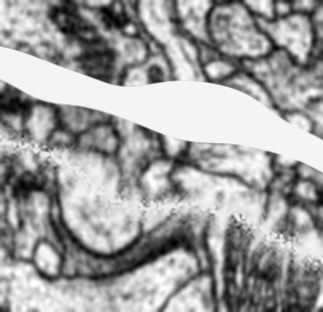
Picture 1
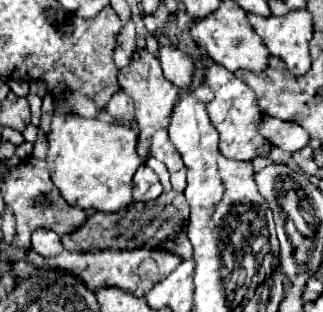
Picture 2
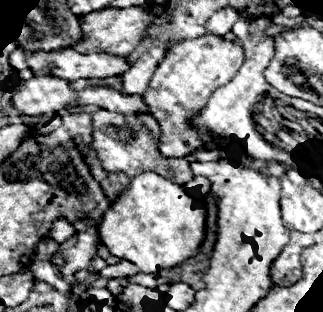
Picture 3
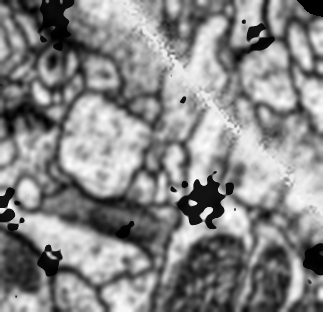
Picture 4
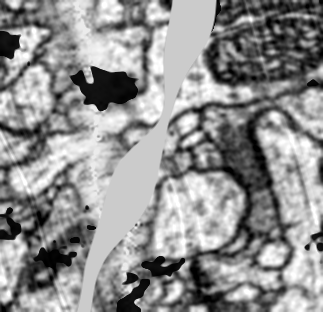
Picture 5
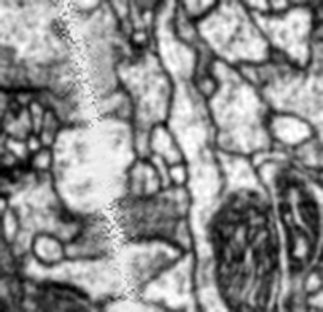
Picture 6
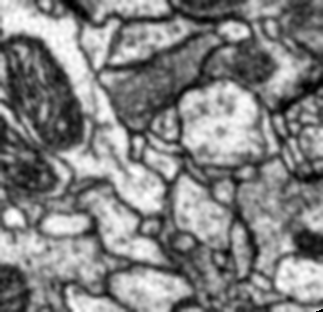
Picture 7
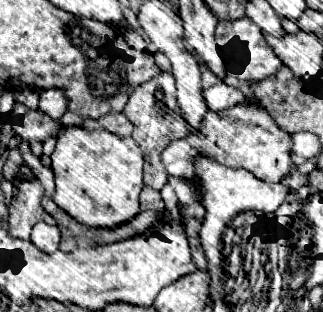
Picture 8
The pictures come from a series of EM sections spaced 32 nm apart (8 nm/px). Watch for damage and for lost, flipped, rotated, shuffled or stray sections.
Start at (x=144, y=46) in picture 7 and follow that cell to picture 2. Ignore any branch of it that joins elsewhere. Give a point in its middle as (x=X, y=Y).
(x=137, y=271)

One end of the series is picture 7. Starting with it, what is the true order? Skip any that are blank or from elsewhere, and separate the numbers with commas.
7, 2, 6, 4, 5, 1, 8, 3

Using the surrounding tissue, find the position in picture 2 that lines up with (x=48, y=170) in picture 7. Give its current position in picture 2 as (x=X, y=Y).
(x=271, y=187)

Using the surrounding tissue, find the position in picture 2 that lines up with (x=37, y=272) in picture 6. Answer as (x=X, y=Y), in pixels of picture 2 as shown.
(x=35, y=264)

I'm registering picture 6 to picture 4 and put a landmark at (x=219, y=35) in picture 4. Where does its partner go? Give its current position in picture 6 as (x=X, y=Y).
(x=173, y=17)

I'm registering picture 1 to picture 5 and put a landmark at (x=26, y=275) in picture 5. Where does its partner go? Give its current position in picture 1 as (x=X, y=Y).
(x=63, y=2)

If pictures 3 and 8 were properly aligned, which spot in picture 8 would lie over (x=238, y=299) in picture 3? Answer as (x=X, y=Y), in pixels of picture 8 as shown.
(x=71, y=291)

